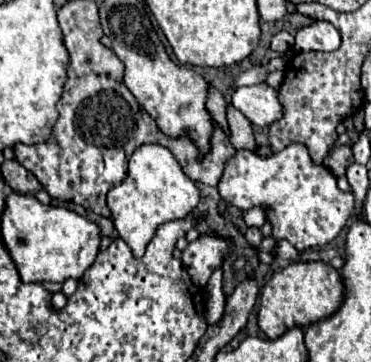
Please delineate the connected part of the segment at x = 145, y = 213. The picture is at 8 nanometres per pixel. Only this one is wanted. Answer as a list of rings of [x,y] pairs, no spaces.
[[[144,144],[134,150],[128,164],[128,174],[120,186],[108,192],[108,208],[112,210],[112,222],[118,236],[140,258],[156,228],[164,222],[186,218],[198,204],[200,192],[196,184],[182,172],[174,154],[160,144]]]

